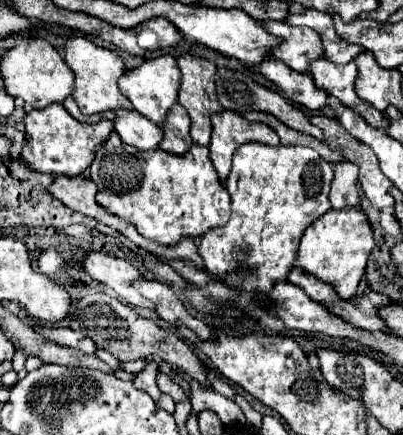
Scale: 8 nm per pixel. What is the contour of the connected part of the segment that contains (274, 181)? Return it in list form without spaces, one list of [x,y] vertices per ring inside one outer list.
[[[247,142],[233,154],[233,168],[225,180],[225,188],[231,196],[231,218],[225,226],[217,226],[199,238],[199,256],[205,268],[221,276],[229,286],[239,286],[247,292],[267,292],[279,280],[287,280],[289,270],[295,266],[297,246],[305,226],[315,218],[331,210],[329,186],[333,180],[333,168],[313,148],[303,146],[267,146],[261,142]]]

